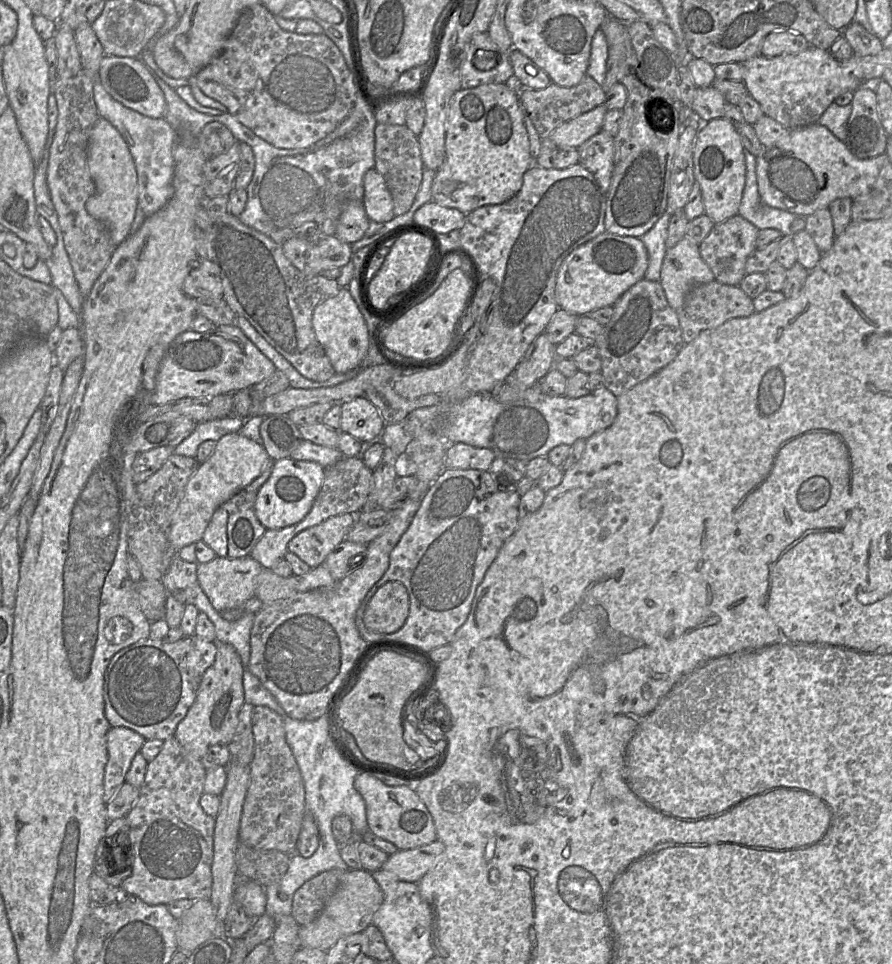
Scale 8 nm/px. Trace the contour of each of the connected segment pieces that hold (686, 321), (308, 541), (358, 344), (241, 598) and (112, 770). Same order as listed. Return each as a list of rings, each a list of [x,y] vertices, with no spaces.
[[[717,280],[695,285],[687,293],[678,314],[685,344],[692,342],[702,331],[715,329],[733,318],[748,317],[755,312],[753,300],[739,286],[722,284]]]
[[[342,514],[299,532],[288,543],[287,551],[311,568],[324,565],[327,556],[345,540],[356,522],[357,514]]]
[[[347,287],[314,308],[312,326],[336,374],[347,373],[361,365],[369,349],[370,336],[366,321]]]
[[[216,556],[208,563],[198,564],[197,578],[203,592],[218,612],[239,609],[255,596],[256,577],[263,567],[250,556],[227,558]]]
[[[110,727],[106,735],[107,762],[104,769],[103,801],[107,804],[125,782],[131,761],[145,739],[126,727]]]

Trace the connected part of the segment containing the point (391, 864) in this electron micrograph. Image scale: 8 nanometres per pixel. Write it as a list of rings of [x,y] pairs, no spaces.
[[[435,839],[426,845],[389,854],[382,868],[393,872],[402,881],[417,882],[443,851],[443,843]]]

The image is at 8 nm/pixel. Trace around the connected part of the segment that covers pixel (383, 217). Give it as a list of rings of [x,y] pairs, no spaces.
[[[374,168],[363,177],[363,206],[368,218],[375,222],[388,222],[394,217],[393,199],[384,177]]]

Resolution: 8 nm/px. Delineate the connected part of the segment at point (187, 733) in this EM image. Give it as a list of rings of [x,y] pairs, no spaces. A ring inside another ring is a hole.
[[[218,643],[215,660],[202,677],[196,699],[186,716],[177,725],[174,733],[174,737],[180,745],[194,757],[202,759],[210,746],[217,744],[228,745],[232,740],[238,725],[238,714],[245,703],[243,673],[244,666],[235,648],[229,644]]]

